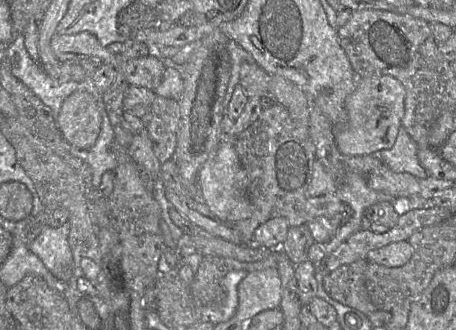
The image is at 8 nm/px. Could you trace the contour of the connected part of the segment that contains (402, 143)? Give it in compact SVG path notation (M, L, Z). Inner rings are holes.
M403 126L399 129L393 147L374 155L396 173L410 173L419 180L429 176L418 159L418 145Z

